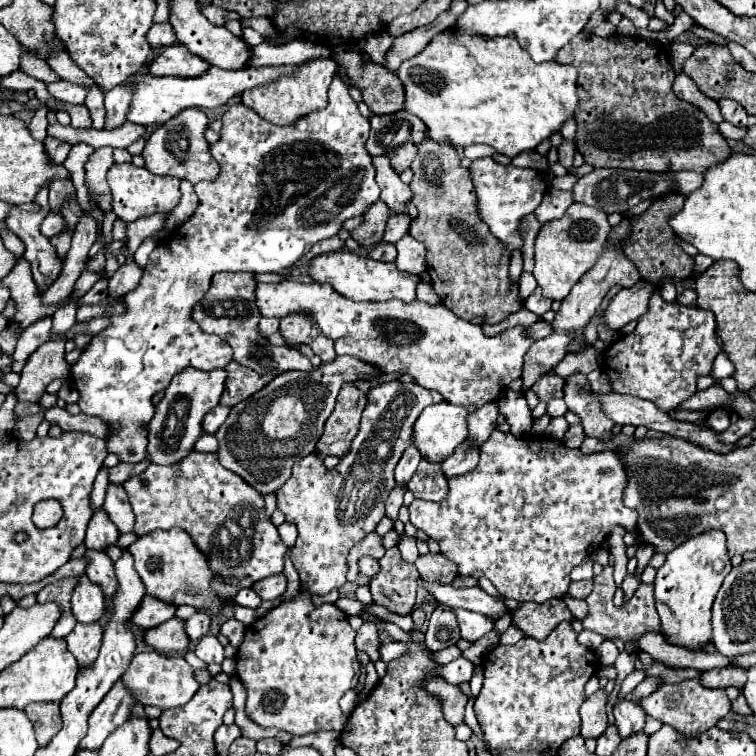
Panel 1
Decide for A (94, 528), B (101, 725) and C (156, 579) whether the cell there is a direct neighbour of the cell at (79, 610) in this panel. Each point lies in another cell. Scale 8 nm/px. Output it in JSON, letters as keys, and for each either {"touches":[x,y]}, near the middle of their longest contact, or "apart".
{"A":"apart","B":"apart","C":"apart"}

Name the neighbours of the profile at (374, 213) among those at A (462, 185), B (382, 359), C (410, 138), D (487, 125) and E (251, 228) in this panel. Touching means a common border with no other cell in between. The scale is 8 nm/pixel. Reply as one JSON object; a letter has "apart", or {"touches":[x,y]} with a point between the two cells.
{"A":"apart","B":"apart","C":"apart","D":"apart","E":{"touches":[370,205]}}

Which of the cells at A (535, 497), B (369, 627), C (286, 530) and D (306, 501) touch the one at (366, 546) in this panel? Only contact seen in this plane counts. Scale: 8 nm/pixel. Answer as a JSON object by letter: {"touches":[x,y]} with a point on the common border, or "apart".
{"A":"apart","B":"apart","C":"apart","D":{"touches":[350,549]}}

